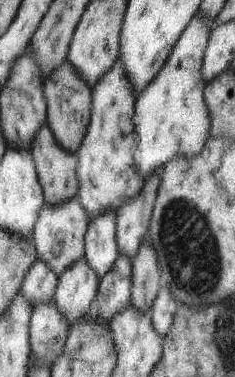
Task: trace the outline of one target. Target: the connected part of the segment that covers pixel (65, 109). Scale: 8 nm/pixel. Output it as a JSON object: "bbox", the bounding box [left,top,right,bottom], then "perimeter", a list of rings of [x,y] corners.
{"bbox":[42,61,93,153],"perimeter":[[[64,61],[58,69],[54,69],[48,75],[42,88],[44,95],[47,96],[47,121],[48,127],[52,129],[52,135],[66,151],[77,153],[91,121],[93,97],[90,85],[78,75],[78,71],[72,67],[70,61]]]}

